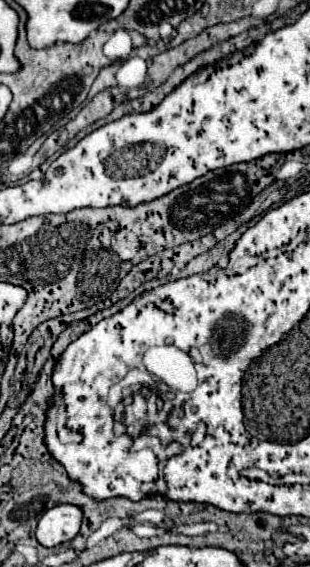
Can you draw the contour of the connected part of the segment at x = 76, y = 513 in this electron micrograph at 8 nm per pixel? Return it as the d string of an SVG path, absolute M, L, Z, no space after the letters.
M73 504L53 506L37 524L37 540L43 546L59 546L77 536L83 520L83 510Z

